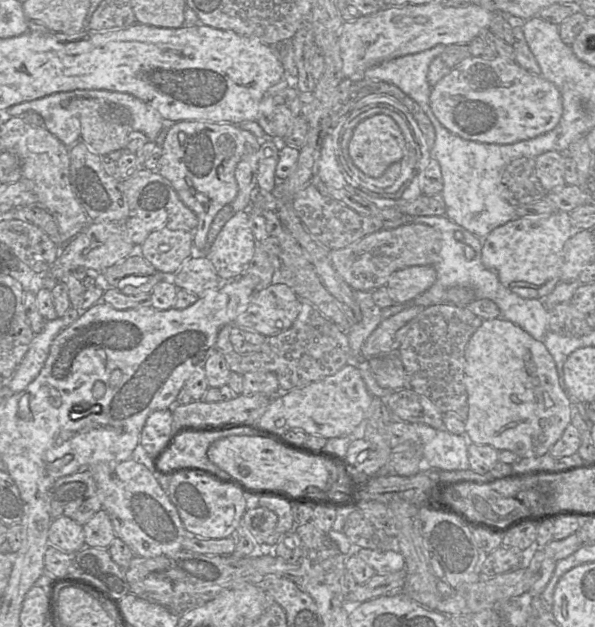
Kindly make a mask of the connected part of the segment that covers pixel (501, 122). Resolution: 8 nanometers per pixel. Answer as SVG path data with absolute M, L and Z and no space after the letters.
M470 56L432 87L430 108L448 131L463 139L505 145L553 130L561 120L563 101L553 83L529 73L515 61Z

